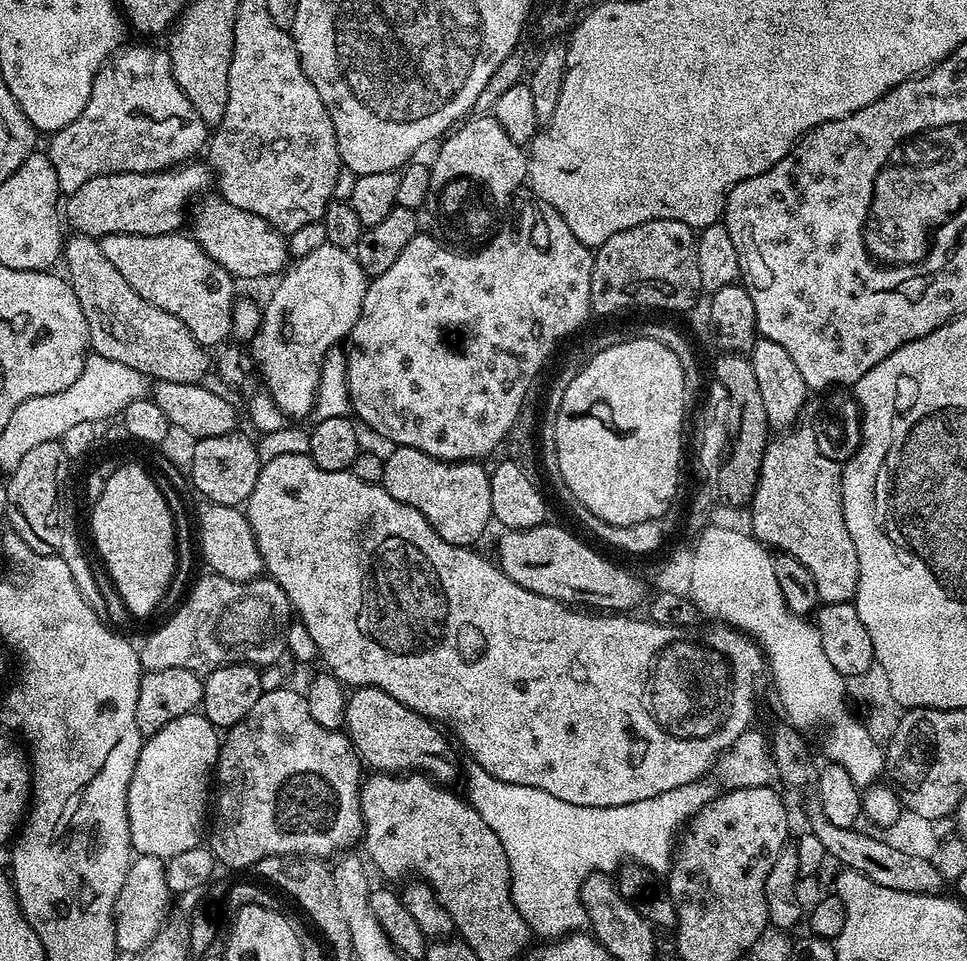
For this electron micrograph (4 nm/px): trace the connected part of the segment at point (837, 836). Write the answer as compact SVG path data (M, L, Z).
M812 798L812 801L805 806L804 812L808 815L807 827L818 838L818 842L822 842L825 853L831 859L833 856L840 863L839 867L841 869L854 870L858 874L870 878L870 882L878 882L878 886L886 886L890 890L917 892L918 894L934 896L943 889L940 887L945 887L946 881L942 873L939 873L925 859L894 850L889 843L881 840L879 835L867 836L866 833L860 832L861 830L856 828L834 826L834 822L830 822L826 818L826 814L822 814L819 799Z

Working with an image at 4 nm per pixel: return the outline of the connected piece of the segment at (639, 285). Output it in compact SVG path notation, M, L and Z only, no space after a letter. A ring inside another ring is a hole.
M651 220L606 238L592 257L592 312L608 316L619 308L673 308L684 312L702 296L696 253L697 233L681 220Z

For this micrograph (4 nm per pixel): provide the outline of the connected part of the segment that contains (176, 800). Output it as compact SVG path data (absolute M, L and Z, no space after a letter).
M199 711L187 712L174 722L166 722L162 730L141 743L140 757L134 766L128 791L128 821L130 842L136 856L173 856L181 848L195 848L201 843L200 831L205 831L204 799L210 796L210 781L214 776L216 759L220 753L221 733Z

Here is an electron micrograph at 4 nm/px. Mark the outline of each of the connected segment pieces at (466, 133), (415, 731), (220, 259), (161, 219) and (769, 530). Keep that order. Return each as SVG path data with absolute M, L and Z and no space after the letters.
M476 114L465 119L455 131L443 137L440 146L436 152L436 161L430 164L432 192L440 188L440 183L448 180L448 176L456 176L456 172L472 172L472 176L480 176L480 180L488 180L488 184L492 184L492 192L496 192L497 200L511 205L514 200L512 195L519 190L520 183L528 180L528 156L525 149L510 142L506 130L498 126L496 117L491 114Z
M352 688L348 696L348 705L344 707L344 728L357 756L365 765L368 764L376 772L400 774L407 770L412 774L423 774L432 777L438 784L451 785L452 779L458 776L458 764L452 761L452 752L448 749L448 740L439 732L433 721L426 716L420 716L414 710L402 706L398 698L386 694L381 688Z
M205 195L191 209L190 228L191 224L198 246L202 246L202 250L210 254L210 258L214 258L214 262L221 264L237 281L260 280L263 276L272 275L275 277L283 273L289 263L290 253L285 233L278 231L270 222L258 218L258 214L250 214L250 210L238 210L238 206L230 206L230 202L220 199L219 195Z
M200 162L182 164L166 172L115 172L90 178L90 182L82 182L67 197L67 223L69 220L79 235L97 238L110 234L161 236L180 232L183 224L185 227L190 205L214 184L211 167L204 162L196 163Z
M800 427L781 431L777 440L776 437L769 439L758 486L752 495L750 532L761 544L788 552L804 563L824 604L847 604L855 601L860 567L854 538L850 538L844 521L840 489L842 468L822 452L814 429Z

